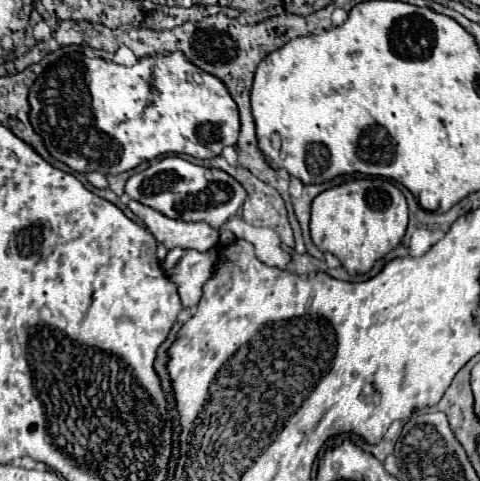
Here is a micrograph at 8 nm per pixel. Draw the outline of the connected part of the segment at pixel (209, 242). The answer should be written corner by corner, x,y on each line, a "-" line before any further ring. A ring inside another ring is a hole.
131,200
129,210
145,222
149,232
155,236
157,242
161,242
167,250
179,246
183,250
193,248
199,252
205,252
217,244
219,230
211,228
205,222
185,222
185,220
173,220
167,218
165,214

